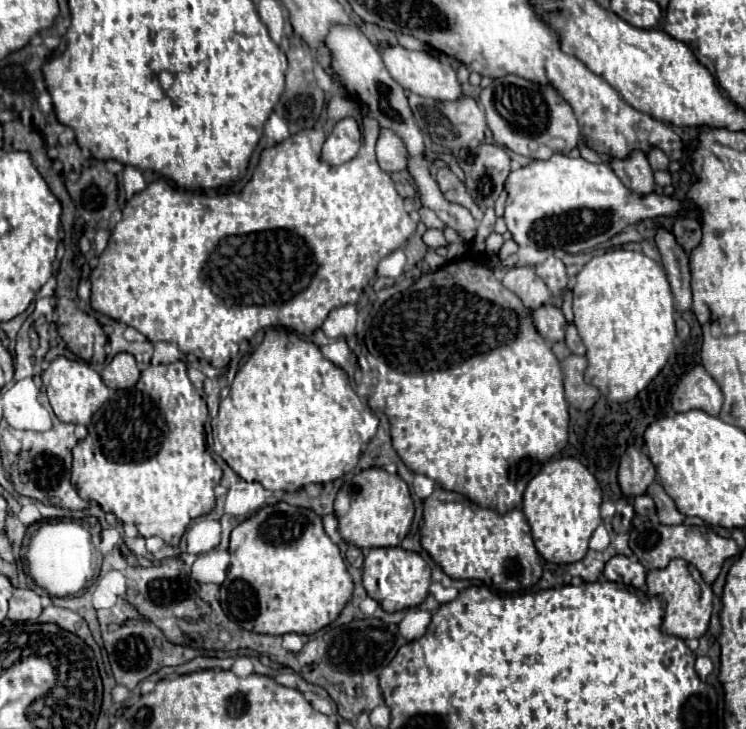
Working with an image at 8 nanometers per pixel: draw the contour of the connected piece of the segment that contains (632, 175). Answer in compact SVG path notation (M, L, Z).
M641 151L631 153L629 159L621 161L621 159L613 159L611 161L611 169L615 171L615 175L623 181L623 185L627 189L631 189L633 193L639 195L649 195L655 191L655 181L653 181L653 171L649 167L647 157Z

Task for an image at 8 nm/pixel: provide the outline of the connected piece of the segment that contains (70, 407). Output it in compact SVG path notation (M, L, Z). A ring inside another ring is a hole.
M57 357L51 361L51 365L43 371L43 385L57 419L63 423L89 425L93 413L109 399L109 389L103 383L101 375L89 363L71 361L67 357Z

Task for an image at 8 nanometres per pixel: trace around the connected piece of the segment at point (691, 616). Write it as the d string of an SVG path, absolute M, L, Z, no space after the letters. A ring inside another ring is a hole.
M673 559L665 569L653 569L647 573L647 595L659 595L665 599L665 615L661 629L681 639L701 637L709 627L713 609L713 591L701 579L701 573L685 559Z

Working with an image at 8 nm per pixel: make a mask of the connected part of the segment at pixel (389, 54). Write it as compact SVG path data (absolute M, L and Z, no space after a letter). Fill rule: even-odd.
M385 45L381 51L381 59L391 73L391 77L407 91L421 95L421 97L431 97L435 101L453 101L461 97L461 85L457 83L457 75L451 65L439 63L433 55L427 51L409 51L401 45Z

